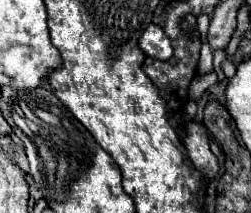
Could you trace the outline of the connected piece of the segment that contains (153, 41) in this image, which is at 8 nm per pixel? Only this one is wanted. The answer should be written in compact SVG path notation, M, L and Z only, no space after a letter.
M153 23L143 31L143 35L139 39L139 47L147 57L153 57L159 61L167 61L173 55L171 39L163 33L161 27L157 27Z

